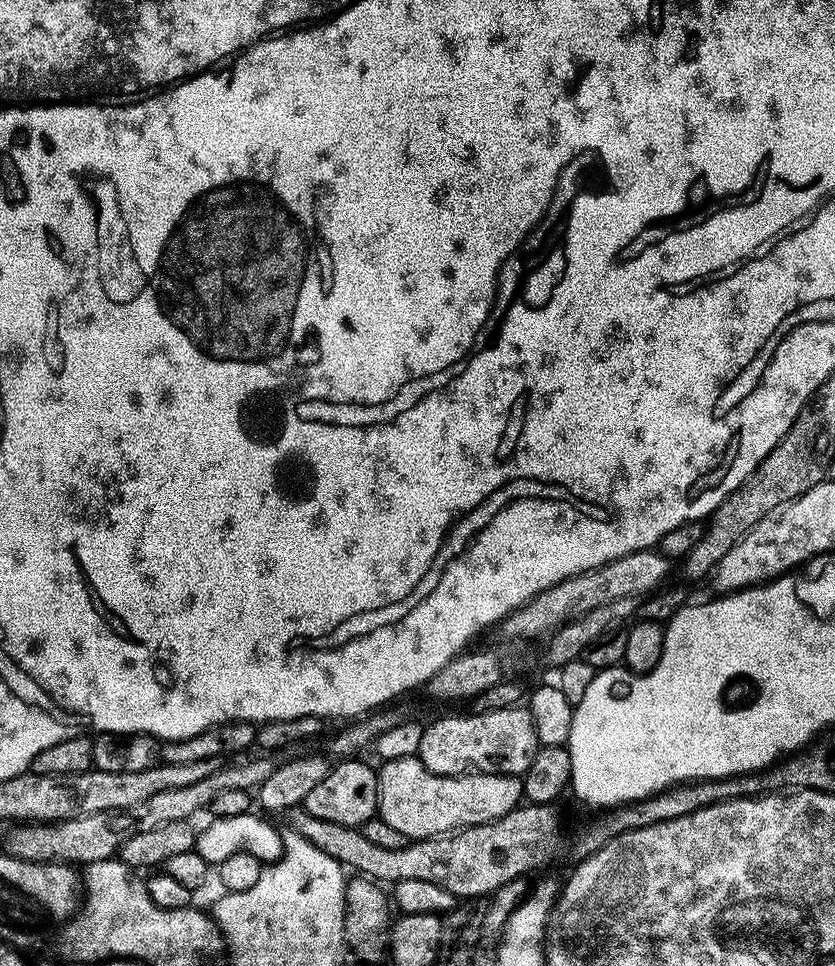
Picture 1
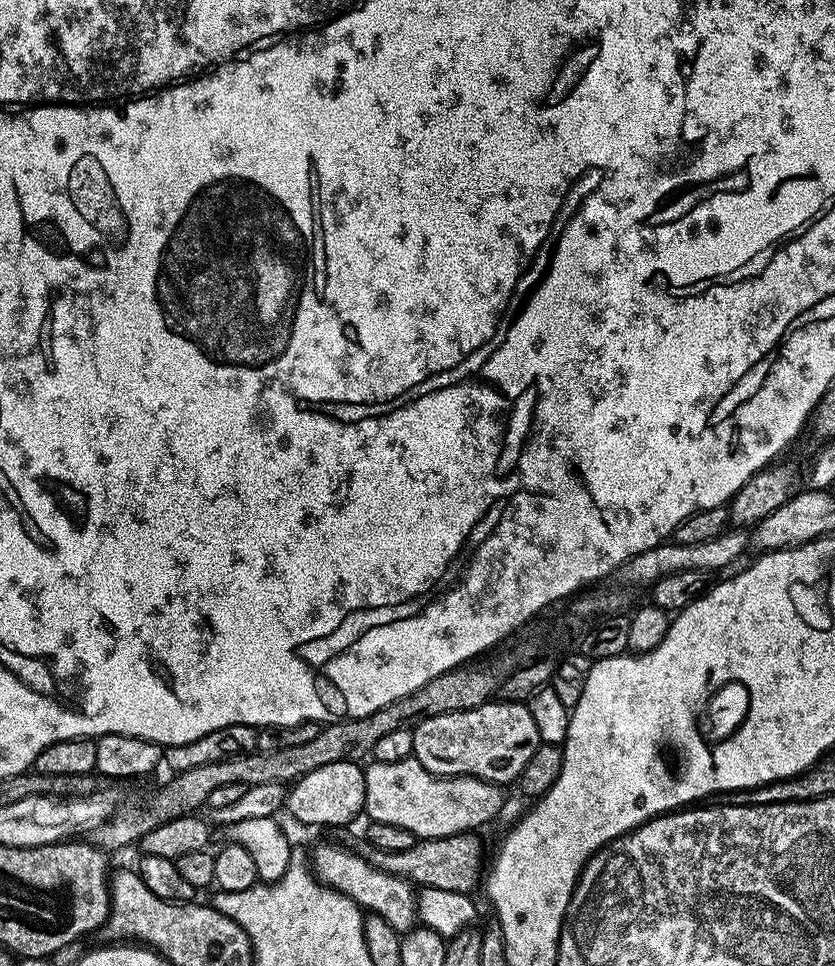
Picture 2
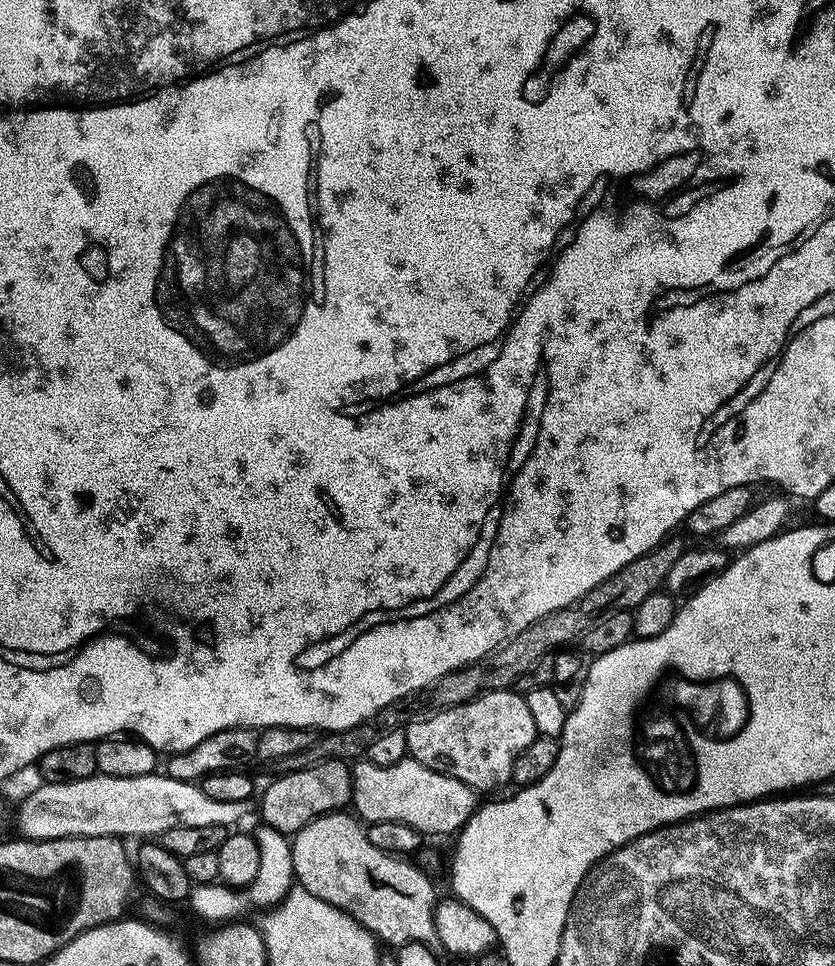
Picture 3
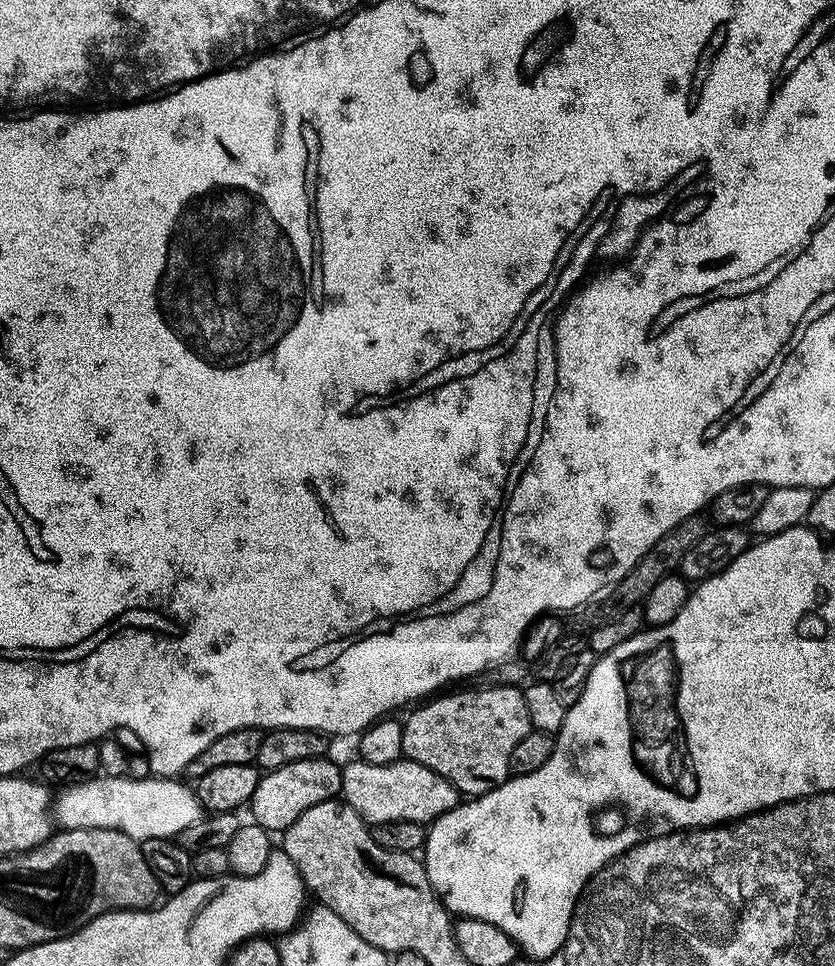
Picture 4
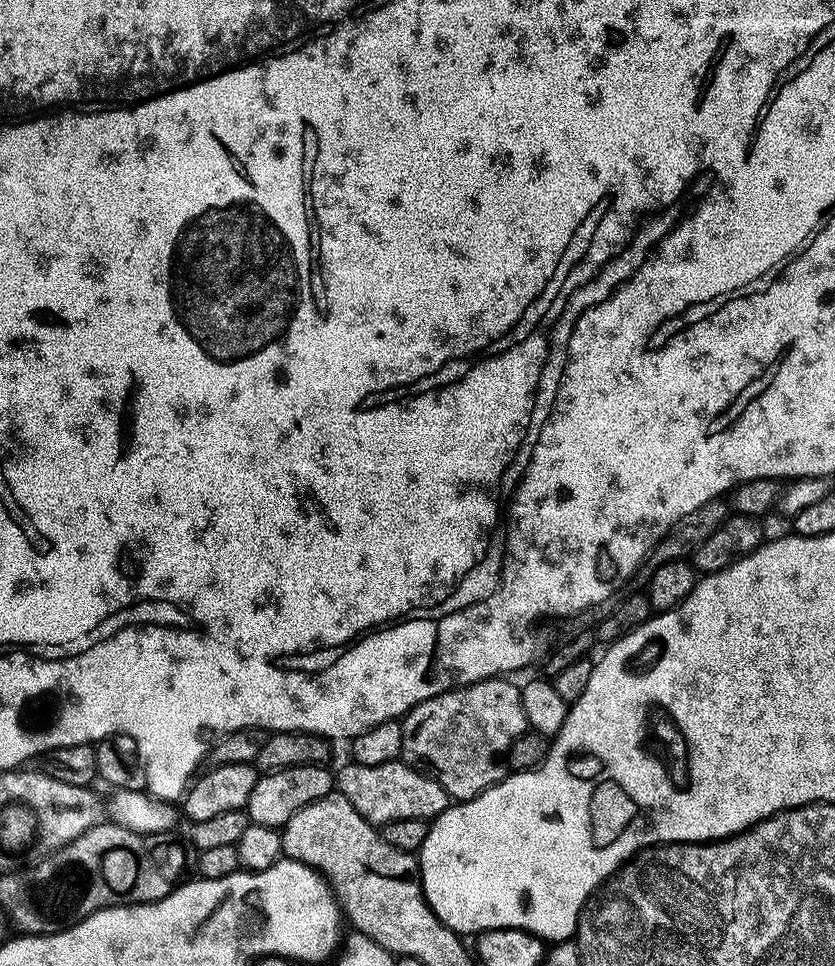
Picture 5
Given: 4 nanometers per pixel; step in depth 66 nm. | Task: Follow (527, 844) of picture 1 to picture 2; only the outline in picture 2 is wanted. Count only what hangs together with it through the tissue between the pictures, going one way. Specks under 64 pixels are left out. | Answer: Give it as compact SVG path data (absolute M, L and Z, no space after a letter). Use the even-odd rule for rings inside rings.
M465 834L465 835L459 835L454 837L446 837L446 838L438 838L437 840L423 840L423 839L417 839L415 846L411 850L402 850L402 854L386 854L382 850L378 850L373 846L372 844L369 844L367 842L361 843L362 846L359 845L358 851L361 856L364 857L364 859L370 861L370 863L373 864L375 868L378 870L382 870L386 874L390 874L391 876L397 876L398 878L402 878L403 880L407 880L409 884L415 886L417 889L422 888L433 888L434 890L454 890L455 892L467 892L469 894L475 893L475 888L479 886L481 887L482 884L482 873L485 871L486 868L486 860L484 864L484 844L482 841L479 840L479 835L476 834Z

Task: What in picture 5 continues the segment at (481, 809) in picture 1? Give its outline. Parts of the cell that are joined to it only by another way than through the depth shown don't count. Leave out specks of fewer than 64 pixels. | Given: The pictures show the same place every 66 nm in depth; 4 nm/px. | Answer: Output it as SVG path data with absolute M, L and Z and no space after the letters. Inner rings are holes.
M355 762L348 764L337 775L339 793L350 799L351 805L373 826L405 821L406 818L430 822L451 807L451 797L436 780L403 762L380 767L364 767Z

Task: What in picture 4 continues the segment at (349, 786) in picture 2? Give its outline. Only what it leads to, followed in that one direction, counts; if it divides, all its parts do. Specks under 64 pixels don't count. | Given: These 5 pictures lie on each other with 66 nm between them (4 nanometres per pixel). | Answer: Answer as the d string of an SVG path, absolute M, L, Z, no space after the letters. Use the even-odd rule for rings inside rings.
M321 758L294 762L294 766L282 766L282 770L267 773L250 805L253 823L271 834L287 832L298 818L302 818L302 814L306 814L306 810L314 810L314 806L322 806L322 802L330 802L341 795L343 772L343 767L336 765L332 758Z

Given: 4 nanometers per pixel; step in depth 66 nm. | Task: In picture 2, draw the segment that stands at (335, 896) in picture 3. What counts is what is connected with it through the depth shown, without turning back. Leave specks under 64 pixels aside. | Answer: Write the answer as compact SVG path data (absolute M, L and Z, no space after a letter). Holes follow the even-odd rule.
M324 844L316 852L314 871L322 884L349 896L365 913L380 916L399 934L412 931L418 924L416 901L418 892L407 880L378 870L364 859L359 851L339 848L336 844Z

